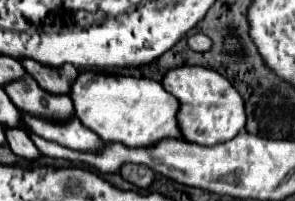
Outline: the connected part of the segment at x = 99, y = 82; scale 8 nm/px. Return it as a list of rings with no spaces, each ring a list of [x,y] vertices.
[[[87,70],[77,76],[71,90],[77,118],[107,144],[123,144],[127,148],[155,146],[165,138],[181,138],[177,122],[179,102],[159,82],[149,78],[113,76],[109,72]]]

